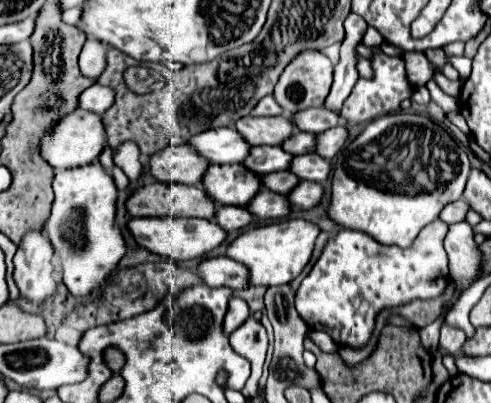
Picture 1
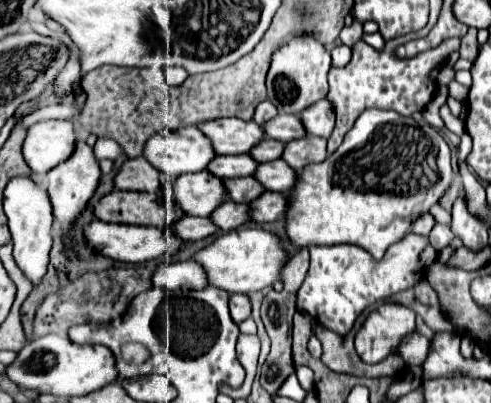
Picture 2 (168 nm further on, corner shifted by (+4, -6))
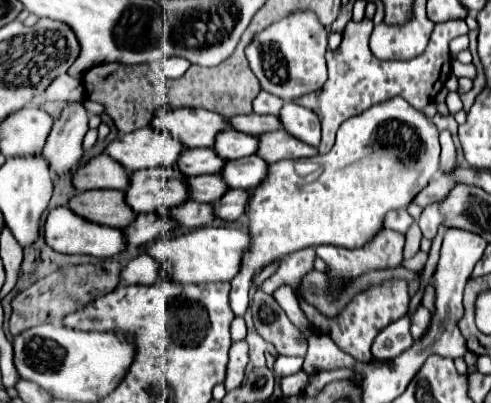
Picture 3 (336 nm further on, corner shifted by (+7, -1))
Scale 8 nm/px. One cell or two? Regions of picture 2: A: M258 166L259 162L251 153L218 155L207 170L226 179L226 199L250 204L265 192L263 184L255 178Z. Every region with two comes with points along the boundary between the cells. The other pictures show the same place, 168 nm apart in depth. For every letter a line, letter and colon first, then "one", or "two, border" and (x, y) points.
A: two, border (254, 175), (240, 176), (226, 179)

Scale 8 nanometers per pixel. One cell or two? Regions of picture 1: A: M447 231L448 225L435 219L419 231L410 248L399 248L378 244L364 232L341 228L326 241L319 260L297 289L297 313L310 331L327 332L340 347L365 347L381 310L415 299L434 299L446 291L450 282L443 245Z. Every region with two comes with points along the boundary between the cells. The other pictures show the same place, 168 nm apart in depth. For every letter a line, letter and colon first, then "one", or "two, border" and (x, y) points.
A: one

